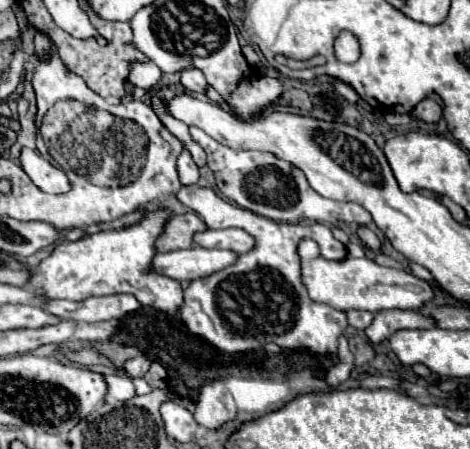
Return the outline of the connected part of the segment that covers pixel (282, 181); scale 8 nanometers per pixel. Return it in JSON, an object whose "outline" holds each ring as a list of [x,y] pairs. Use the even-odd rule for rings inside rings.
{"outline":[[[190,127],[190,135],[206,151],[208,167],[214,171],[218,191],[244,209],[250,209],[268,219],[286,221],[286,223],[298,223],[302,219],[328,223],[328,225],[338,225],[340,221],[344,221],[344,223],[358,223],[358,225],[368,227],[372,223],[372,215],[366,209],[362,209],[356,203],[342,203],[342,201],[334,201],[334,199],[326,199],[318,195],[308,185],[304,173],[298,167],[294,167],[288,161],[278,159],[272,153],[236,151],[236,149],[224,147],[222,143],[214,141],[210,135],[206,135],[198,127]]]}

